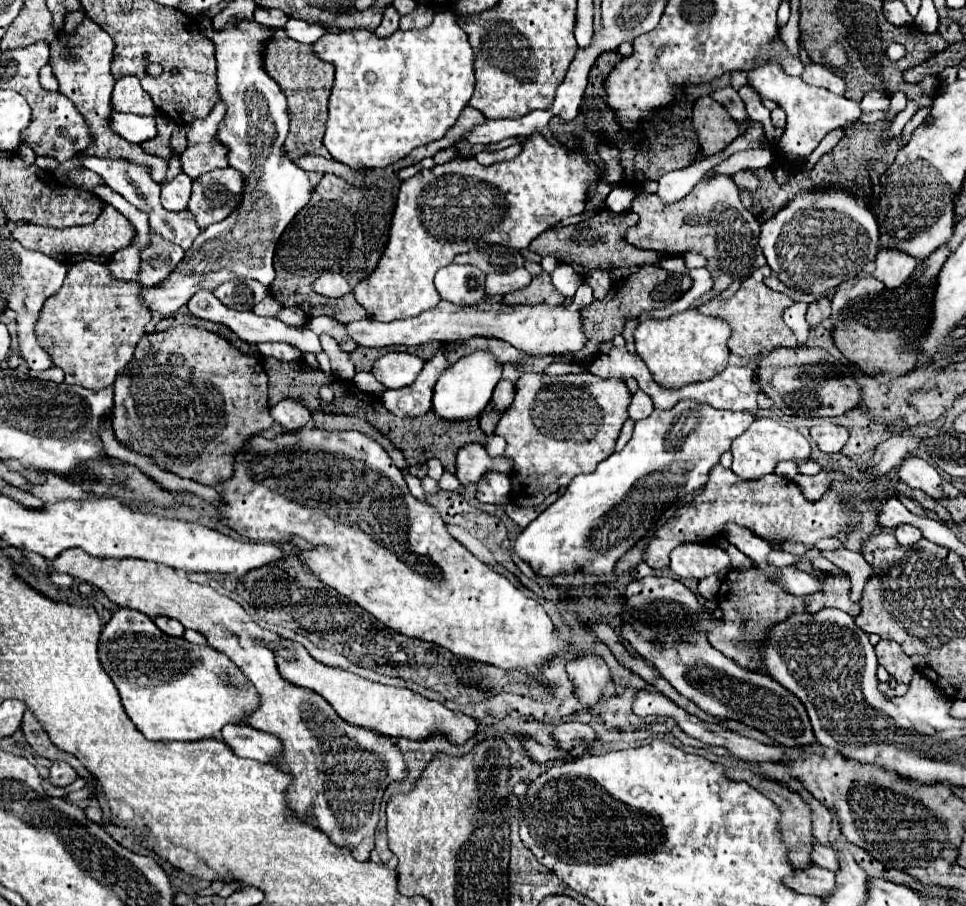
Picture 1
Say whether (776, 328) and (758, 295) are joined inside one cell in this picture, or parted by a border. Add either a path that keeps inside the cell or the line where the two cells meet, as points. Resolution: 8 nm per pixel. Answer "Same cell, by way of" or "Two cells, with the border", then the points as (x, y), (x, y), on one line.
Same cell, by way of (769, 310)

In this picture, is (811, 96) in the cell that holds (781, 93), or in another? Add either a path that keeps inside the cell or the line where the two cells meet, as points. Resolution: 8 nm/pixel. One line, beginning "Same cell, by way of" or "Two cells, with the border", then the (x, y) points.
Same cell, by way of (796, 91)

